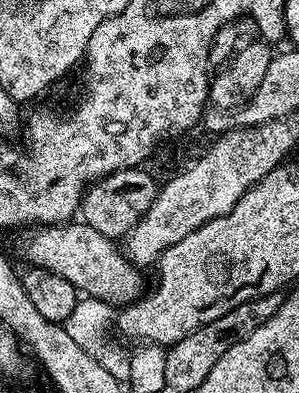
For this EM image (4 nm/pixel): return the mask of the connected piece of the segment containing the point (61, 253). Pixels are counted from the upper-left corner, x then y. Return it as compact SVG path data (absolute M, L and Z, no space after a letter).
M83 223L40 225L29 233L32 234L24 241L24 257L29 266L52 271L68 279L81 294L105 301L111 307L131 305L141 296L145 288L141 270L121 250L116 250L113 238L94 231L94 227Z

